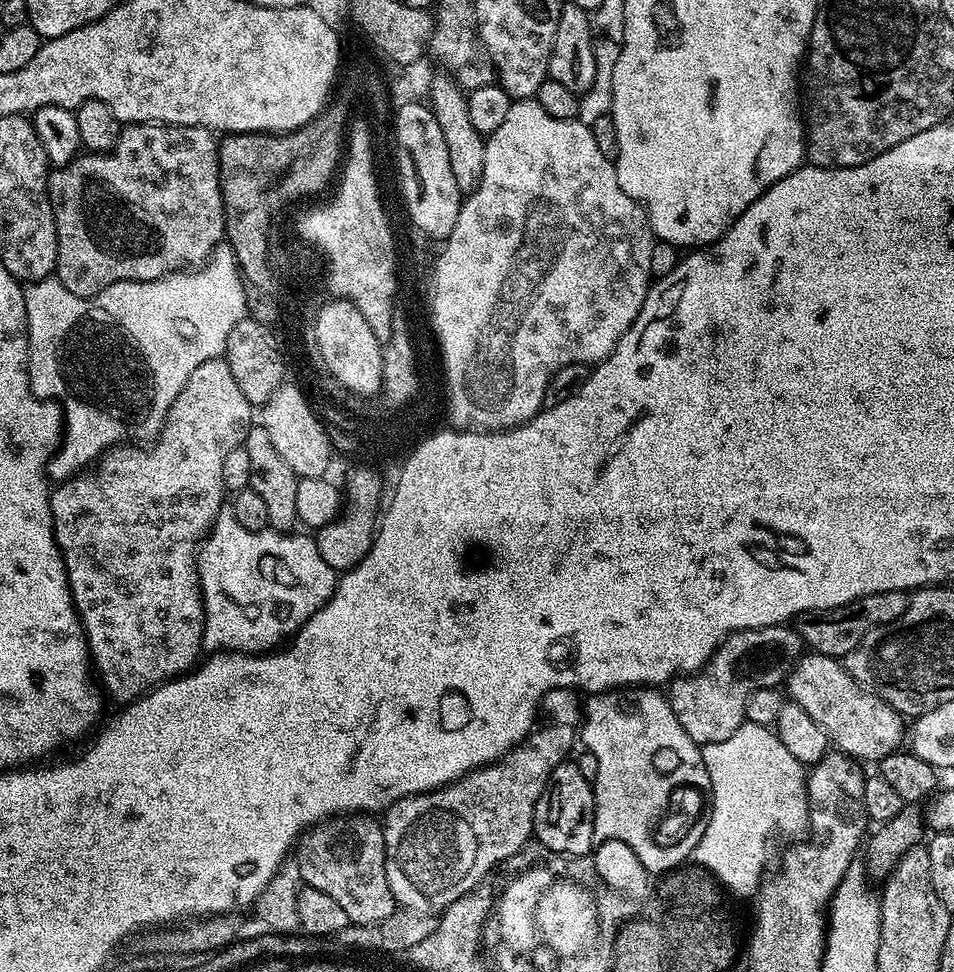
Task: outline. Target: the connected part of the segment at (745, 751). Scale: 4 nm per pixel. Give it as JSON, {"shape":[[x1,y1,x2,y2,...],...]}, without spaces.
{"shape":[[745,723,730,738,722,742,703,745,704,770,707,787,712,787,712,812,707,813,708,825,702,840,694,846,691,859,714,877,729,897,755,897,765,879,764,867,768,864,771,844,776,835,785,836,788,842,803,837,808,830,808,782,806,768,782,746,772,728]]}

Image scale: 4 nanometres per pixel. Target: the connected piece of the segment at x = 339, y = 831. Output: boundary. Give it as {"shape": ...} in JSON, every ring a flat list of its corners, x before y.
{"shape":[[348,814,312,825,301,835,294,848,294,862,300,867,301,881,322,894,330,894,353,925,382,922,397,909,386,882,384,826,372,814]]}

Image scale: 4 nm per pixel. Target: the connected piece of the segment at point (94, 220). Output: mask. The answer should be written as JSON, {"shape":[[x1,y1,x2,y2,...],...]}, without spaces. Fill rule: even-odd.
{"shape":[[128,124,121,127,118,142,110,152,85,151,69,164,53,167,48,173,48,201,56,219,58,254,56,255,55,279,59,280,70,294,96,296,102,290,127,280,157,280,169,272,182,272,203,265,208,257,221,247,225,239,223,198,219,190,219,154,217,137,206,128,182,126,181,124]]}

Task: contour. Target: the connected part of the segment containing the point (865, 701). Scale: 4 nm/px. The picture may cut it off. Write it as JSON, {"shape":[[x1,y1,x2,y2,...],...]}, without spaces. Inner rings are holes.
{"shape":[[817,652,801,655,788,675,786,692,791,703,802,706,802,710,806,710,806,714,810,714,810,718,814,718,822,730,826,730,829,741,839,751,857,762,879,762,897,751,903,745,900,744,903,740,905,743,905,717,895,712,881,696,862,687,837,657,823,656]]}

